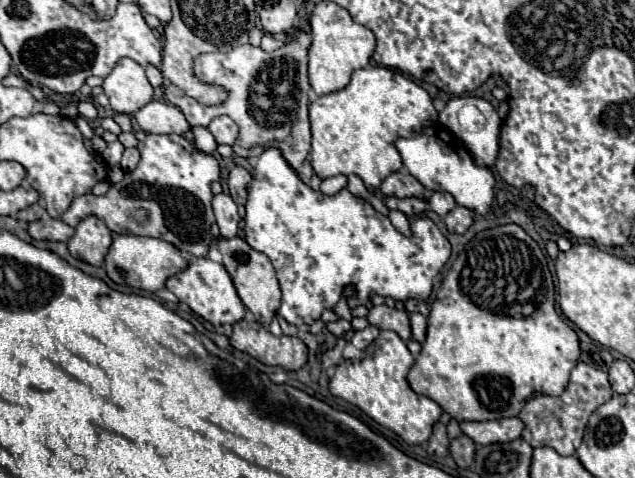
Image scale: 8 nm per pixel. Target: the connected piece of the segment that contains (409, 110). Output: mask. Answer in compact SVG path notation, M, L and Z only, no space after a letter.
M369 67L369 69L357 69L353 71L351 83L337 91L319 97L309 105L309 119L311 119L311 133L313 133L313 143L311 143L311 165L317 177L329 179L335 177L337 173L341 175L351 175L355 173L361 177L361 181L367 187L379 187L381 181L399 171L403 167L401 155L395 149L393 141L397 137L411 137L423 131L423 127L429 127L437 121L437 111L431 103L429 93L419 87L415 81L403 77L395 69L385 69L385 67Z

